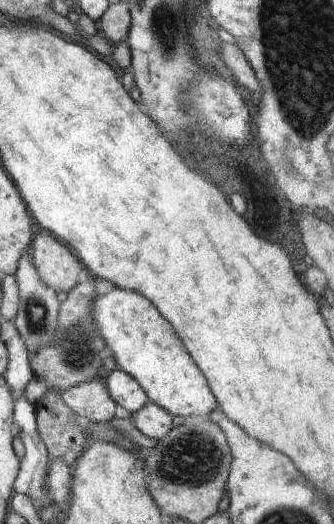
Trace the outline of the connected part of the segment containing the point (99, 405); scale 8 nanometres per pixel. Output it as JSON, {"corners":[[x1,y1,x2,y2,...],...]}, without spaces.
{"corners":[[110,354,102,362,103,376,64,390,61,396,76,415,88,417,92,422,108,424,116,415,117,403,105,386,105,375,115,370,118,365,114,356]]}

